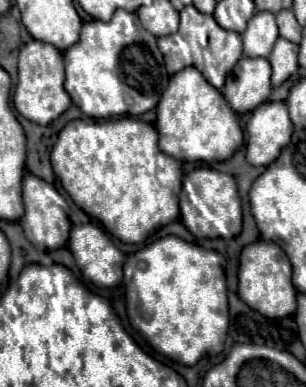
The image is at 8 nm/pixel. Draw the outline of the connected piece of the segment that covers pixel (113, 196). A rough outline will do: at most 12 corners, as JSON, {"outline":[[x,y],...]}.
{"outline":[[132,117],[70,121],[50,159],[124,243],[176,221],[182,165]]}

